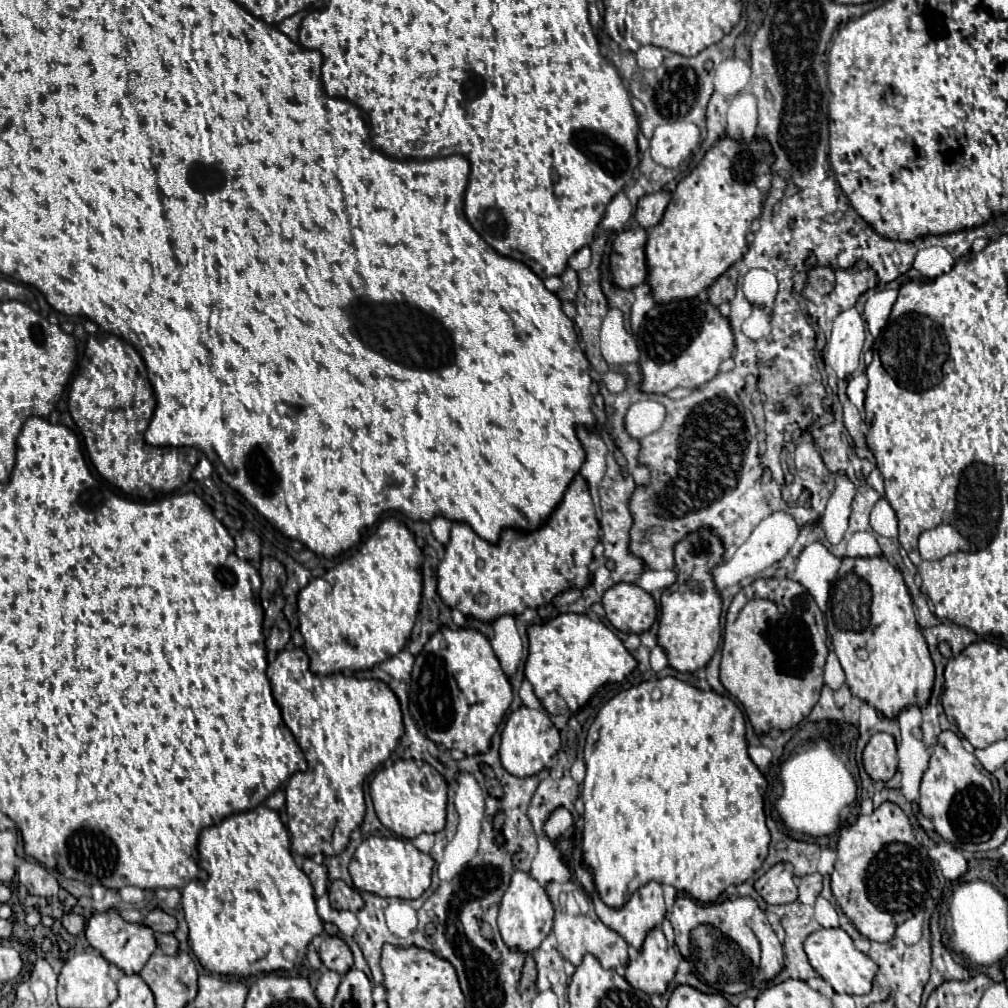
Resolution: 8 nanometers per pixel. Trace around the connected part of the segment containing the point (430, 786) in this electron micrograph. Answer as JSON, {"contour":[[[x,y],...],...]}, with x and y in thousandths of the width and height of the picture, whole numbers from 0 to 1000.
{"contour":[[[395,754],[373,766],[367,776],[367,790],[377,815],[399,831],[413,831],[419,825],[433,827],[442,817],[442,784],[444,776],[427,760],[413,754]]]}

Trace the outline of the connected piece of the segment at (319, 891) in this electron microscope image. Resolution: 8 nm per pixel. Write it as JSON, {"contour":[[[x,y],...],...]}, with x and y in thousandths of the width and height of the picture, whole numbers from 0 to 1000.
{"contour":[[[304,851],[302,859],[300,859],[302,867],[308,871],[310,881],[312,881],[312,889],[317,891],[325,885],[325,867],[323,867],[323,859],[317,857],[317,853],[312,851]]]}

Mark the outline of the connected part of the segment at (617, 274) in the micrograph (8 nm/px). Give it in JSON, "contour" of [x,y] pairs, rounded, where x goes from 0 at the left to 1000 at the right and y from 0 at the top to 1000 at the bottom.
{"contour":[[[619,228],[611,234],[605,250],[605,272],[613,286],[625,288],[641,278],[641,256],[639,256],[641,228]]]}

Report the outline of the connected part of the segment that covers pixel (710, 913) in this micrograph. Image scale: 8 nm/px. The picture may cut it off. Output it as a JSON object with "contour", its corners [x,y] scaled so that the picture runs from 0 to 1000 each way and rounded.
{"contour":[[[673,889],[665,915],[675,946],[687,956],[687,964],[712,984],[734,986],[748,974],[764,972],[776,962],[778,942],[762,911],[746,891],[726,891],[714,897],[694,897],[685,889]]]}

